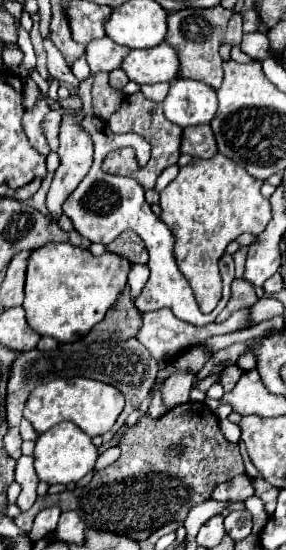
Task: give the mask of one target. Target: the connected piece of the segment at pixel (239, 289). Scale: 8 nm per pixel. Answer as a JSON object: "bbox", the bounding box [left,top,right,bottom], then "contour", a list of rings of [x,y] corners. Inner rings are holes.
{"bbox":[215,278,257,322],"contour":[[[243,278],[233,280],[233,284],[231,284],[231,300],[227,302],[227,306],[225,306],[223,312],[217,316],[215,322],[223,322],[223,320],[229,318],[233,312],[237,312],[237,310],[241,310],[241,308],[245,308],[245,306],[251,308],[253,302],[257,302],[255,288],[253,288],[247,280],[243,280]]]}

